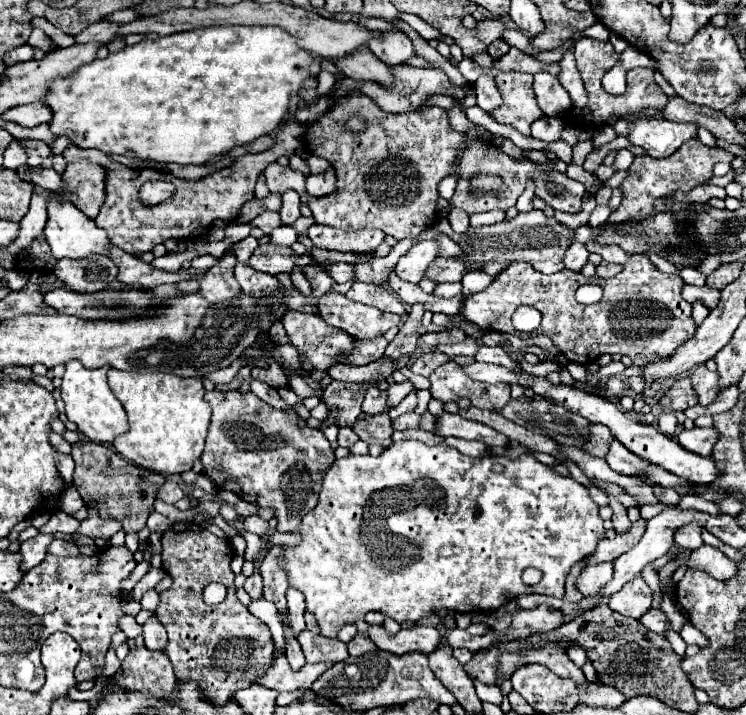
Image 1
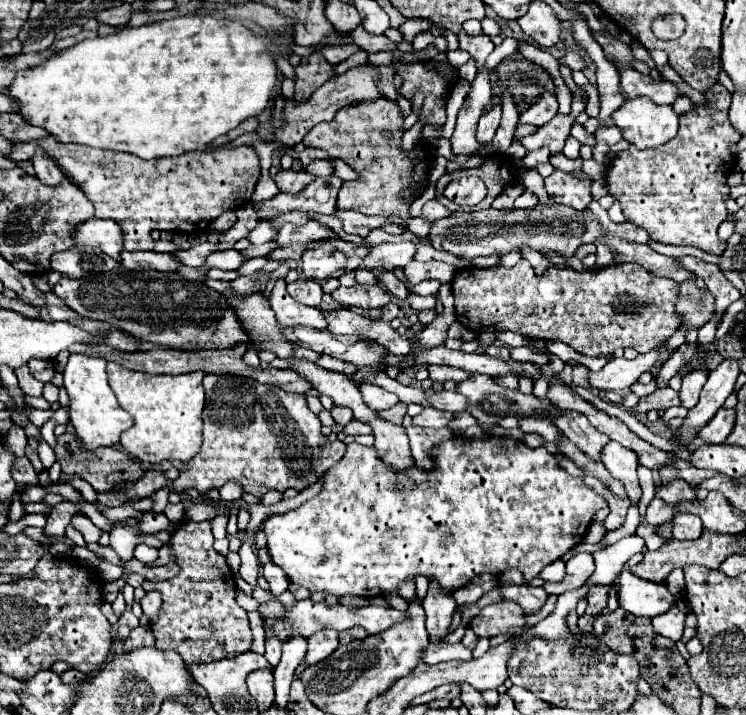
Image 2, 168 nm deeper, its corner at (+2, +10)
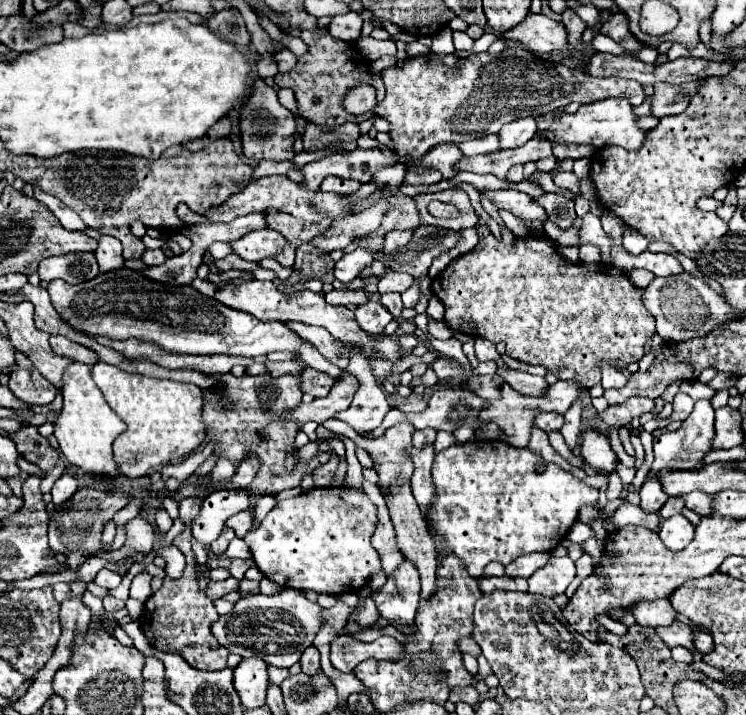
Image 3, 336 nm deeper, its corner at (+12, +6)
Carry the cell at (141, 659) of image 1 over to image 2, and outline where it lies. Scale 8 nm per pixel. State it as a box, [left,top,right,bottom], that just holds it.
[124,626,154,650]

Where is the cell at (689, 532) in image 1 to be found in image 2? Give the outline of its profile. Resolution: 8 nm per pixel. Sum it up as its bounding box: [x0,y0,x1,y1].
[672,514,702,540]

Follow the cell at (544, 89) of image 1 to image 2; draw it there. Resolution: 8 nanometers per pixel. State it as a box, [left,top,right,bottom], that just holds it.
[520,90,558,126]

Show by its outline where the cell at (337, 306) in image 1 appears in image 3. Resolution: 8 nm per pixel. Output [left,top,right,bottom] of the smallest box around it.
[354,301,392,334]

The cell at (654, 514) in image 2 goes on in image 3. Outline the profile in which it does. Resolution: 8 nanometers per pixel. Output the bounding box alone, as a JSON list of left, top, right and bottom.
[660,498,684,520]

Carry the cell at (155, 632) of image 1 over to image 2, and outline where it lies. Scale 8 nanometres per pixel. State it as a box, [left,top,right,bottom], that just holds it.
[140,590,162,622]

